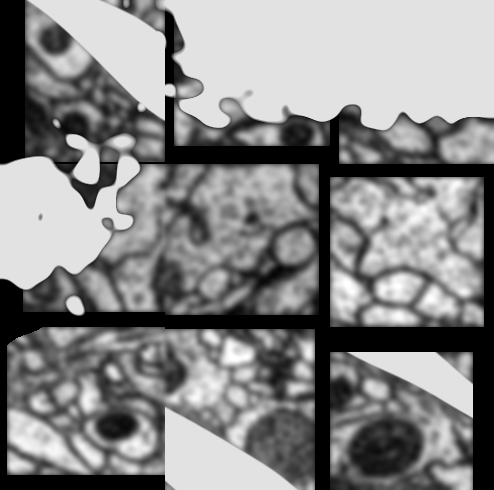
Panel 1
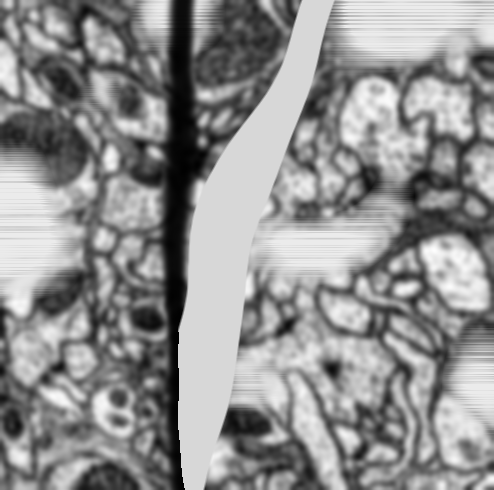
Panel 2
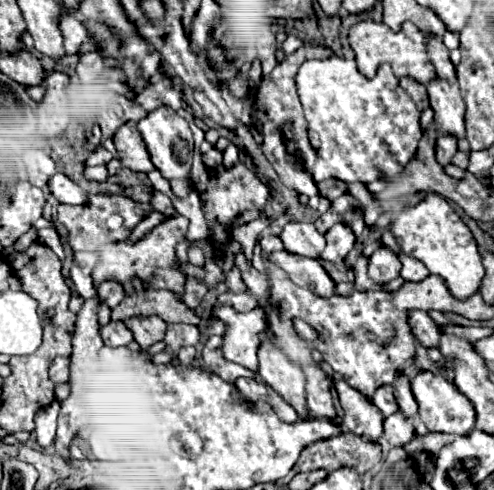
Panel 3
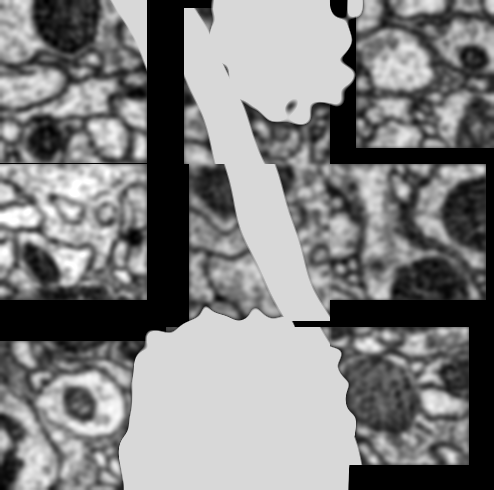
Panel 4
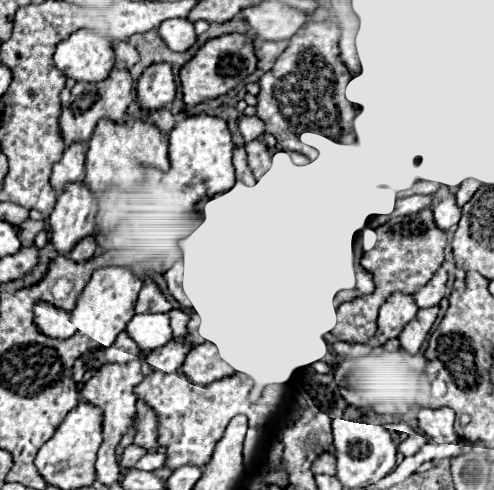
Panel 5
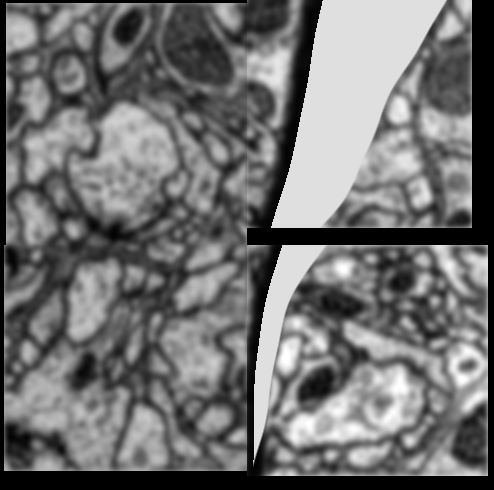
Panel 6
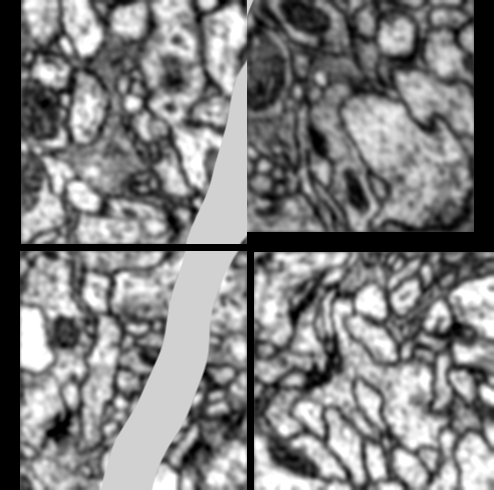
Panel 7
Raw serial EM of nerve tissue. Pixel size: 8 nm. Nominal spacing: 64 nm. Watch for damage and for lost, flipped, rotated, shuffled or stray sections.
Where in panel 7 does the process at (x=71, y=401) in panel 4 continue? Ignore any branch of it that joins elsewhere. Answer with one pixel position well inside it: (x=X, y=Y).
(x=162, y=481)

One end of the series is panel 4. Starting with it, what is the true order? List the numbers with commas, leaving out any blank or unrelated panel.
4, 1, 5, 2, 6, 7, 3

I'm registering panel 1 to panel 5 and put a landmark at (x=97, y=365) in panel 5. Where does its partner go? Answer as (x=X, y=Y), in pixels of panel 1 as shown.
(x=335, y=318)

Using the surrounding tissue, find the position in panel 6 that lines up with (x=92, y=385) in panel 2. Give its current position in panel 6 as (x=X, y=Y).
(x=476, y=331)

